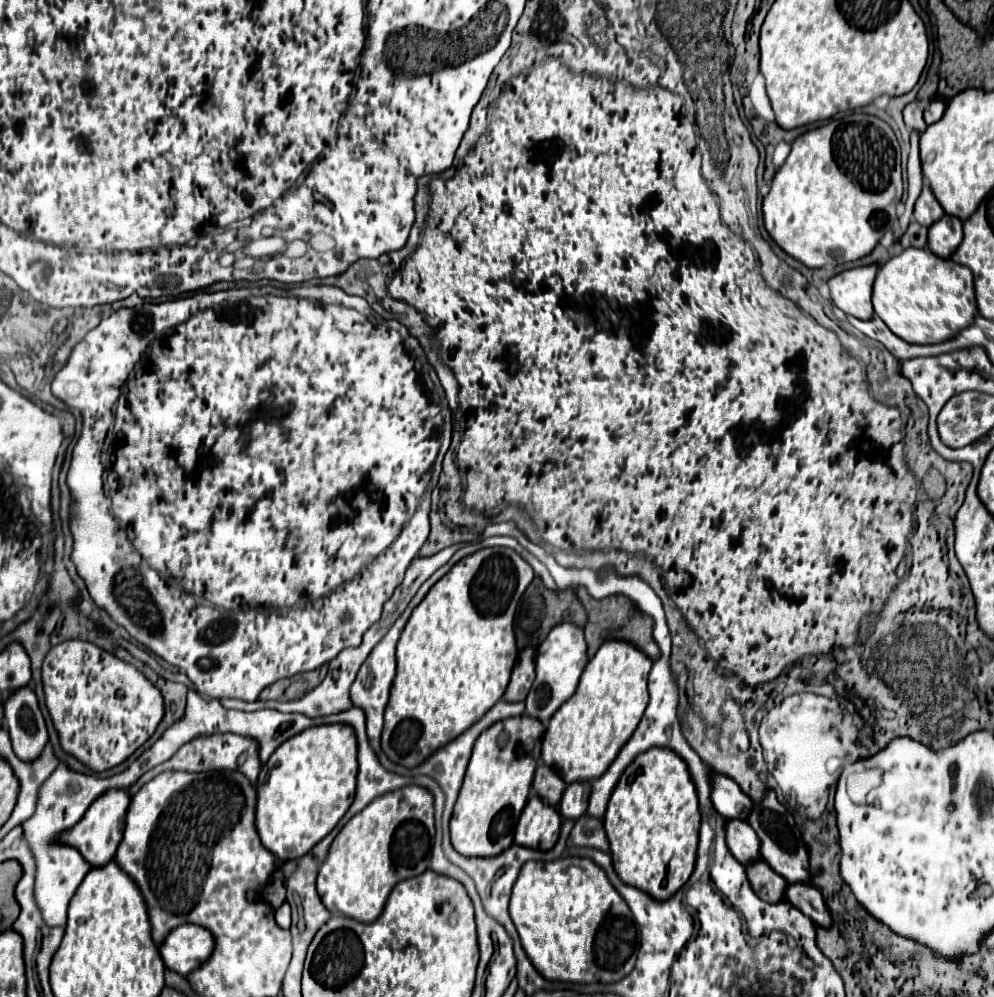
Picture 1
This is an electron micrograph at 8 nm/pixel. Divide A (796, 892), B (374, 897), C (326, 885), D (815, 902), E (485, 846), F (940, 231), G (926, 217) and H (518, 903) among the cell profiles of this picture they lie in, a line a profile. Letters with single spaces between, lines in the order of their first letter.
A D
B C
E
F
G
H

